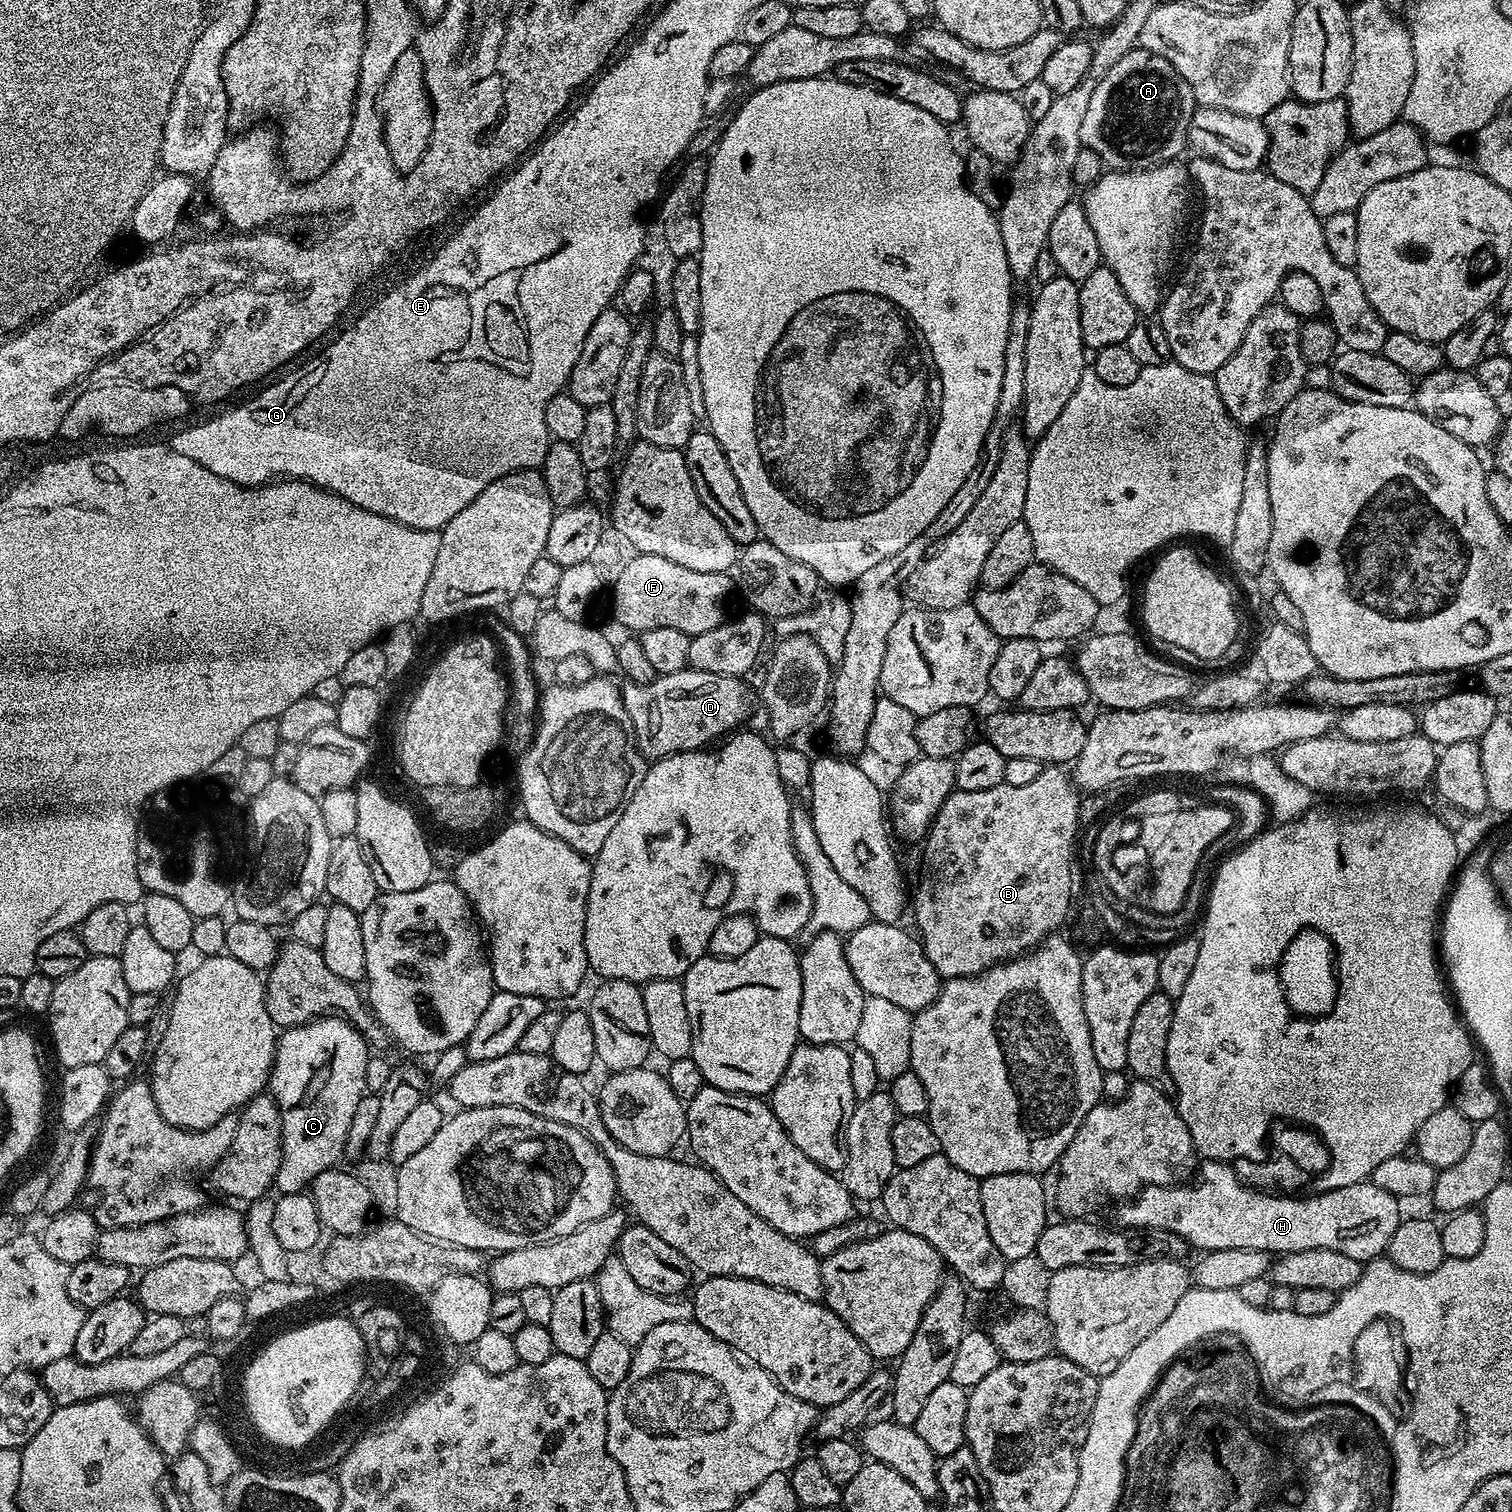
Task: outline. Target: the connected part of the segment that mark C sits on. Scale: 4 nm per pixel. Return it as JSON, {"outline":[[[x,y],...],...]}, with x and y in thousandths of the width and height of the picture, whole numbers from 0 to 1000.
{"outline":[[[224,671],[213,672],[196,680],[188,680],[185,683],[183,696],[180,700],[180,709],[176,718],[183,731],[186,734],[187,766],[181,784],[185,790],[194,790],[202,788],[216,774],[223,772],[228,765],[229,753],[231,742],[234,742],[234,734],[242,724],[242,702],[245,698],[245,691],[234,677]]]}

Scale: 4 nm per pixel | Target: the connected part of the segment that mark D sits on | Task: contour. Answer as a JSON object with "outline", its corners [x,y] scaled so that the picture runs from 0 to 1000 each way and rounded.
{"outline":[[[456,441],[453,442],[452,444],[435,446],[434,450],[429,452],[413,452],[411,455],[413,469],[414,472],[417,472],[421,493],[426,499],[427,503],[433,504],[439,500],[445,500],[449,497],[466,496],[473,493],[477,488],[486,485],[490,481],[489,479],[495,474],[495,458],[492,456],[492,452],[489,447],[467,446]]]}

